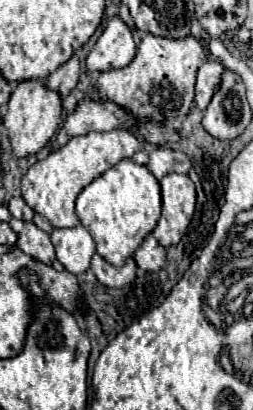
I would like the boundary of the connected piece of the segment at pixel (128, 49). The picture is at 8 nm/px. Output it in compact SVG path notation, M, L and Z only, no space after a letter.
M120 17L108 19L108 27L96 41L94 49L86 57L86 67L92 73L126 67L136 55L136 43L132 31Z

